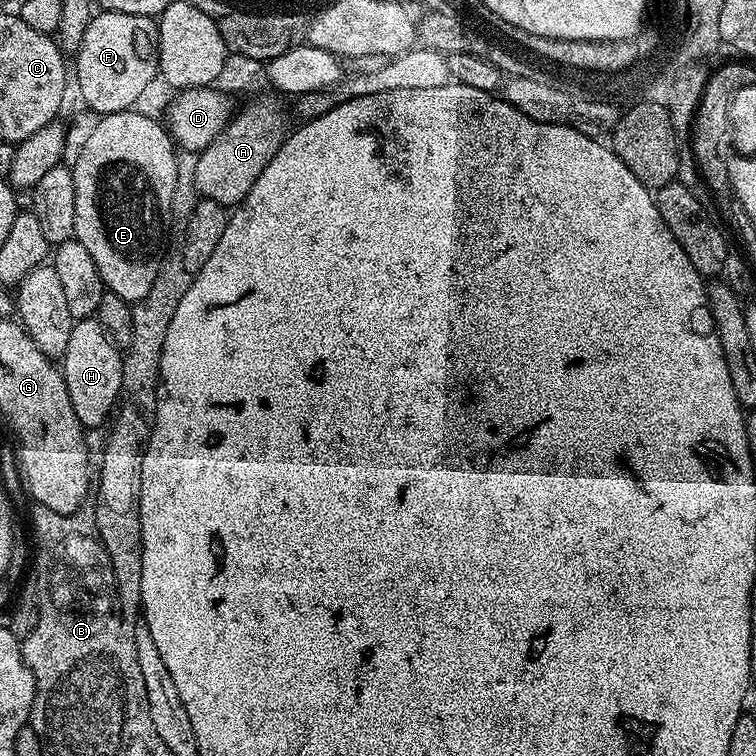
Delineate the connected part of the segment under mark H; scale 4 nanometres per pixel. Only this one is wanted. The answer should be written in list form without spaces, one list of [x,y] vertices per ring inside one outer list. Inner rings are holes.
[[[94,318],[73,323],[70,342],[66,342],[62,357],[62,371],[70,402],[74,406],[74,414],[78,414],[78,422],[85,429],[92,430],[99,424],[109,423],[120,399],[123,365],[121,349],[113,344],[100,323]]]

